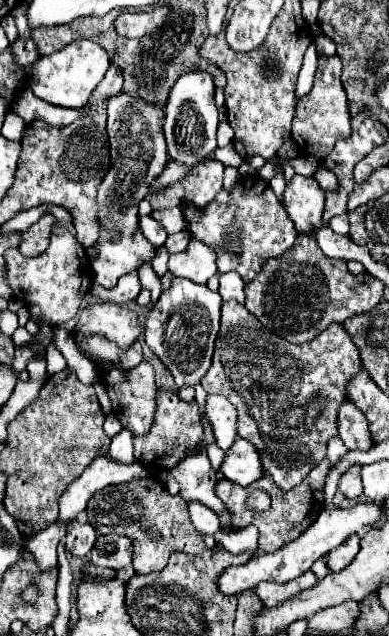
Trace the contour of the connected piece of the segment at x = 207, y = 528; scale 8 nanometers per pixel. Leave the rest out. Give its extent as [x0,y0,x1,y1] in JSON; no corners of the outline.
[187,501,221,535]

